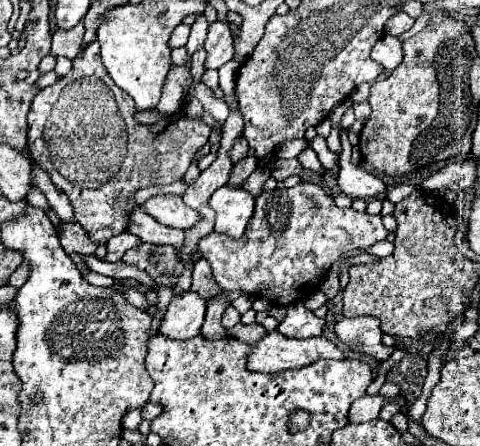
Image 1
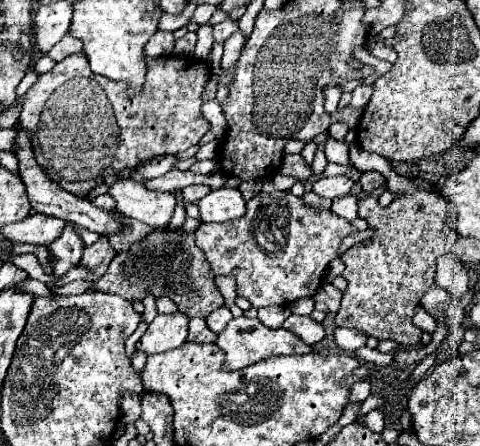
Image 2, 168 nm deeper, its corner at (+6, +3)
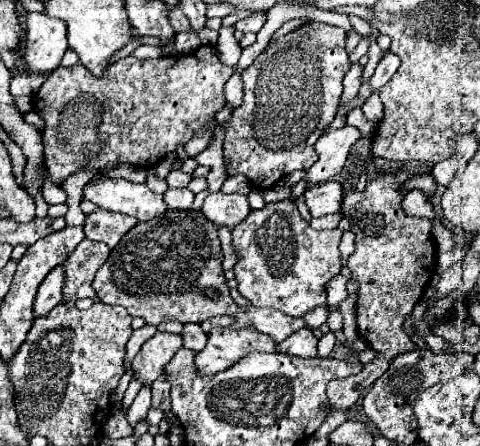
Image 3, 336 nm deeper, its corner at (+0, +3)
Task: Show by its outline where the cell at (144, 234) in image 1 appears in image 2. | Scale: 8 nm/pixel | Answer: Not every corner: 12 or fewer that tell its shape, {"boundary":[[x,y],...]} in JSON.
{"boundary":[[17,130],[19,174],[31,206],[101,236],[121,232],[121,212],[97,208],[47,178]]}

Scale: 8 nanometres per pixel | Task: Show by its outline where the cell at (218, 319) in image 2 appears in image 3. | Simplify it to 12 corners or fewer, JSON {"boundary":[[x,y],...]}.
{"boundary":[[215,316],[201,322],[203,332],[231,326],[231,316]]}

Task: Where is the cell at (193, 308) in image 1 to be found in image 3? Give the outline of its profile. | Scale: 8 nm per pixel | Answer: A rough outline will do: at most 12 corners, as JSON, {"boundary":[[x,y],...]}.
{"boundary":[[157,332],[131,362],[133,378],[153,384],[181,348]]}

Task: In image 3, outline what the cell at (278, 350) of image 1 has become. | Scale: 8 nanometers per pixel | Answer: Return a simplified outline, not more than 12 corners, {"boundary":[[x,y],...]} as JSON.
{"boundary":[[251,326],[215,328],[195,354],[201,376],[233,366],[251,350],[277,344]]}

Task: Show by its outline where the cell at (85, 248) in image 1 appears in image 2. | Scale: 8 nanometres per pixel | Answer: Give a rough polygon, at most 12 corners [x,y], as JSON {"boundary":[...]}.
{"boundary":[[33,214],[3,228],[15,242],[49,246],[63,220]]}

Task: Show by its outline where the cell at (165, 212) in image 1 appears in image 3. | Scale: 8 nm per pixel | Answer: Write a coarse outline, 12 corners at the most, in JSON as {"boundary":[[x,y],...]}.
{"boundary":[[89,180],[83,198],[139,222],[167,210],[161,194],[127,180]]}

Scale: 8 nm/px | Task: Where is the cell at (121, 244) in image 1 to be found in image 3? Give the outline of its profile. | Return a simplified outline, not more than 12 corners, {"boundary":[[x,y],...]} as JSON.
{"boundary":[[83,240],[63,262],[63,302],[91,298],[109,246]]}

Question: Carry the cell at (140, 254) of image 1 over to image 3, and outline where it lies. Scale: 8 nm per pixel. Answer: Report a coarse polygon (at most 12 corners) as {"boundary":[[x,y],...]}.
{"boundary":[[97,208],[83,230],[113,248],[137,220]]}

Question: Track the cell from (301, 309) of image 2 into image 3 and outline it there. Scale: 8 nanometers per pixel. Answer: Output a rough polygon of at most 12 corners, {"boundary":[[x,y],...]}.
{"boundary":[[315,308],[305,314],[305,324],[319,328],[327,322],[327,308]]}

